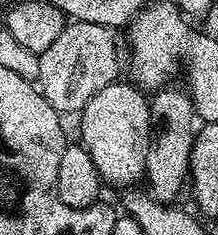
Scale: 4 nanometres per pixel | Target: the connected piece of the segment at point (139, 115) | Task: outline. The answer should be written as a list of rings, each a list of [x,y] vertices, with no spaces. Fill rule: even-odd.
[[[116,80],[101,88],[77,114],[82,146],[93,156],[97,172],[104,183],[131,188],[144,177],[146,157],[153,133],[150,101],[138,85]],[[137,181],[138,182],[135,182]],[[135,182],[135,183],[134,183]]]

